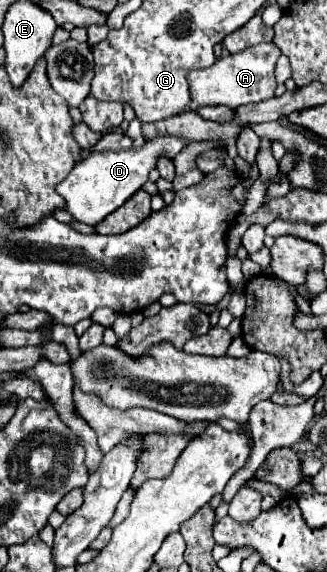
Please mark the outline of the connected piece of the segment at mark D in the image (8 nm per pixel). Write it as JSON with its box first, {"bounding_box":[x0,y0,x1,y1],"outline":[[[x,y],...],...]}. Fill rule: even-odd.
{"bounding_box":[58,136,188,226],"outline":[[[158,136],[146,140],[142,148],[132,146],[130,150],[92,152],[72,168],[62,184],[58,184],[58,194],[66,200],[66,210],[74,216],[74,220],[96,226],[148,182],[148,174],[156,168],[156,160],[160,156],[174,160],[176,154],[186,148],[186,144],[188,142],[178,136]]]}

